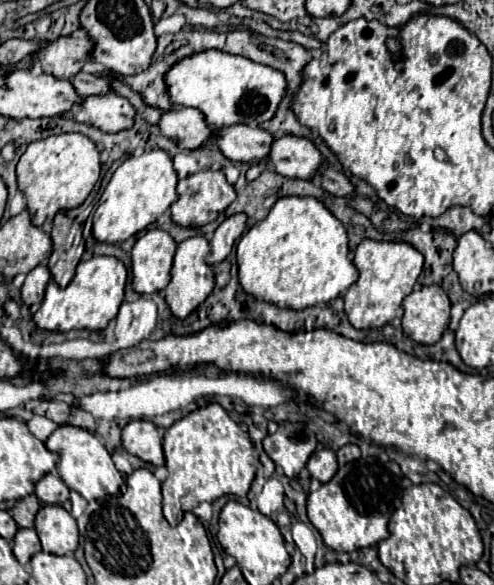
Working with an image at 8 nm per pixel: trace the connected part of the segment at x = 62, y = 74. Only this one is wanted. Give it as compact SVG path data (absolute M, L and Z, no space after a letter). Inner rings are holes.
M81 28L75 34L63 36L51 42L47 48L41 48L33 58L41 62L47 74L53 74L61 80L71 80L83 70L85 62L91 60L93 48L95 42Z

